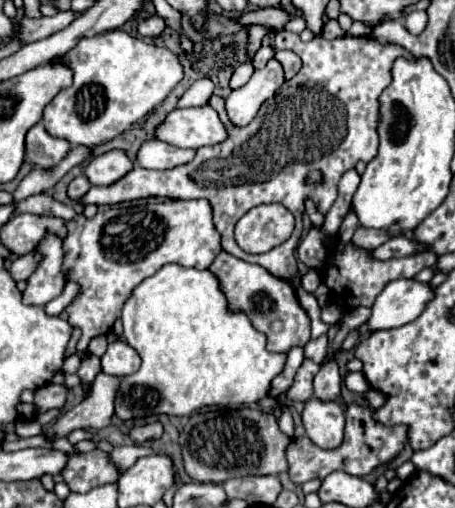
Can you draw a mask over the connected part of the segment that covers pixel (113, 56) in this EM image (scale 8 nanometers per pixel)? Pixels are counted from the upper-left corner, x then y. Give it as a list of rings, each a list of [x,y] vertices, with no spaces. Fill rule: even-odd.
[[[121,29],[81,39],[67,55],[55,61],[67,63],[75,75],[73,75],[73,85],[57,93],[57,97],[45,107],[43,125],[49,131],[49,135],[63,137],[71,145],[101,145],[115,139],[117,135],[127,131],[133,123],[143,119],[149,111],[153,111],[157,105],[161,105],[163,99],[169,95],[169,91],[183,77],[181,63],[169,49],[147,45],[141,39],[131,37]]]

